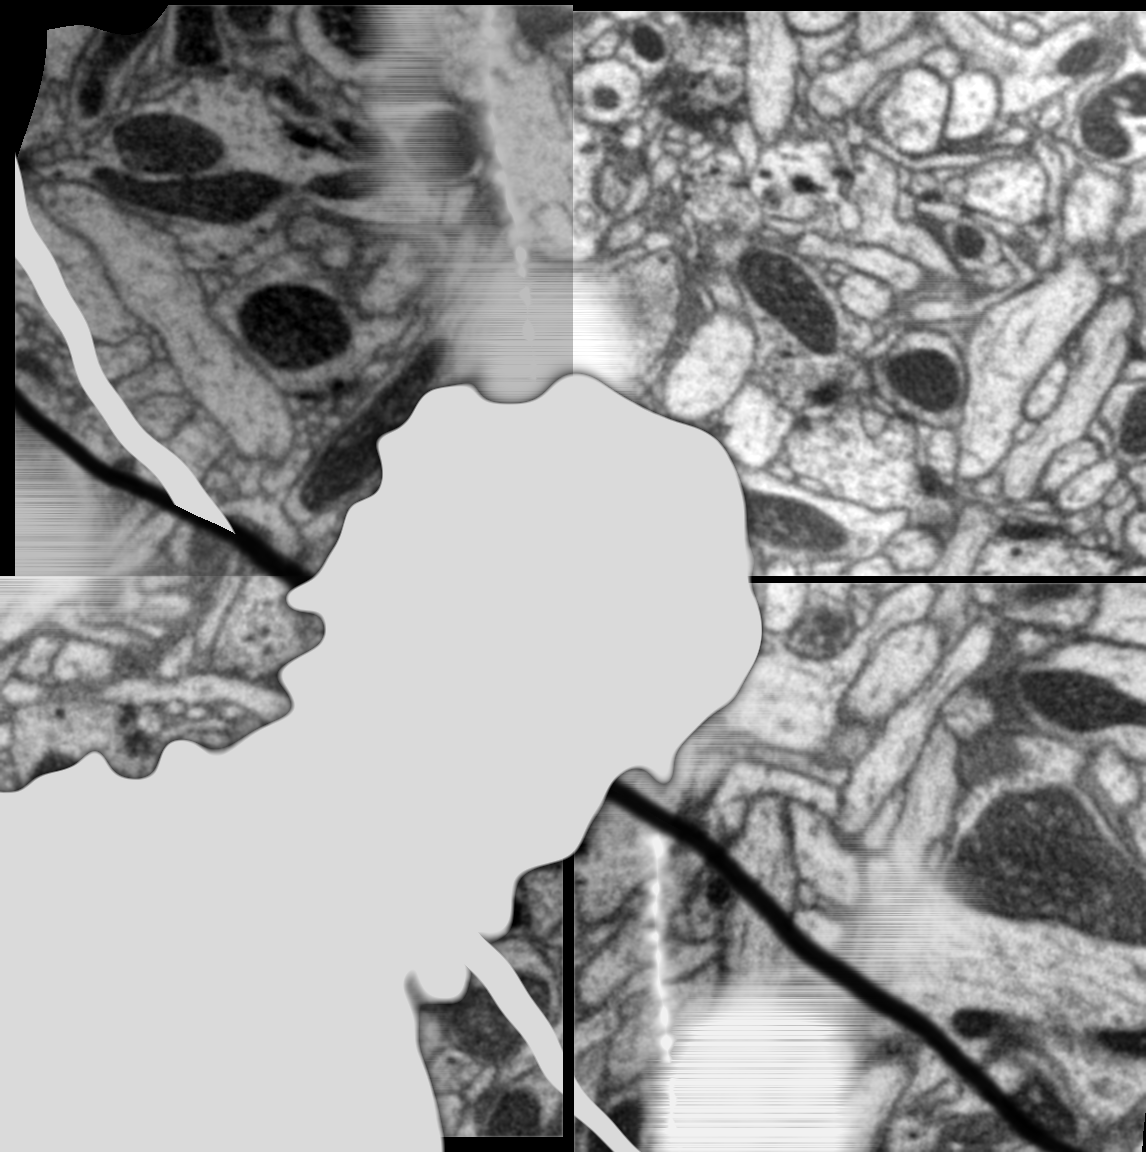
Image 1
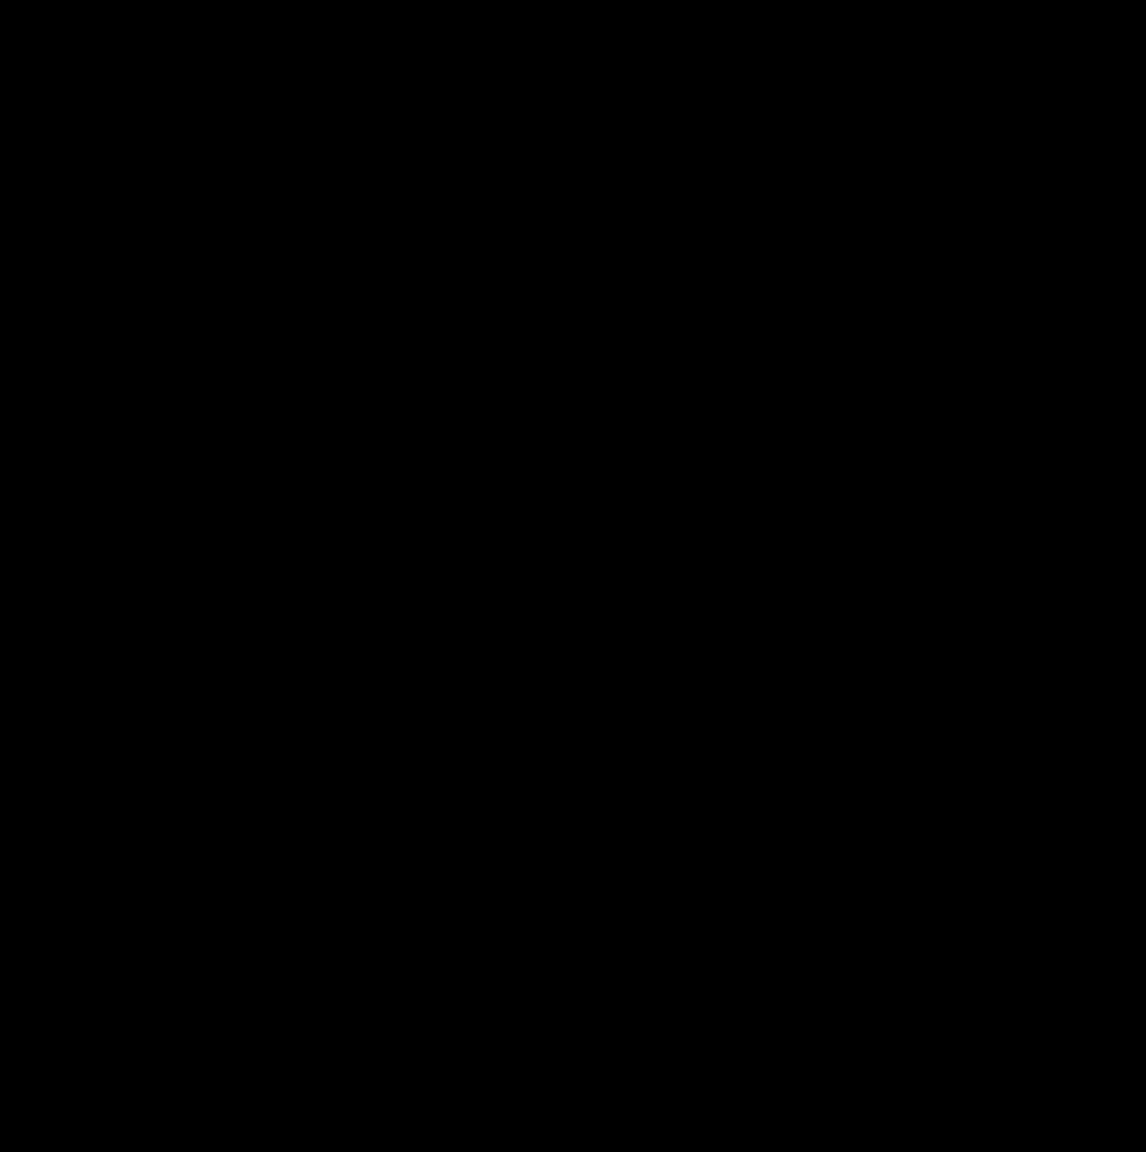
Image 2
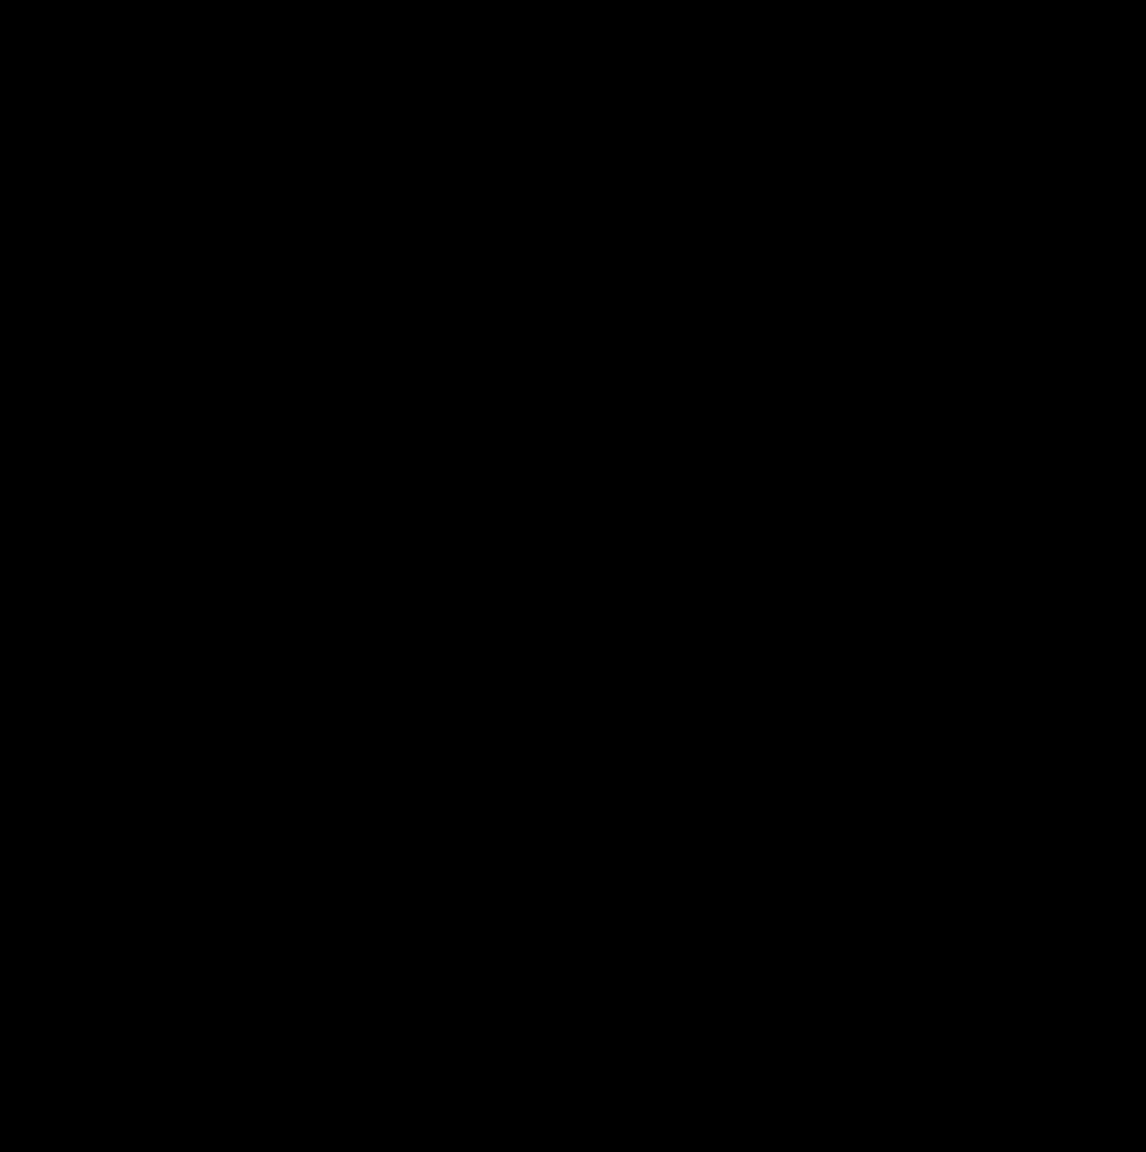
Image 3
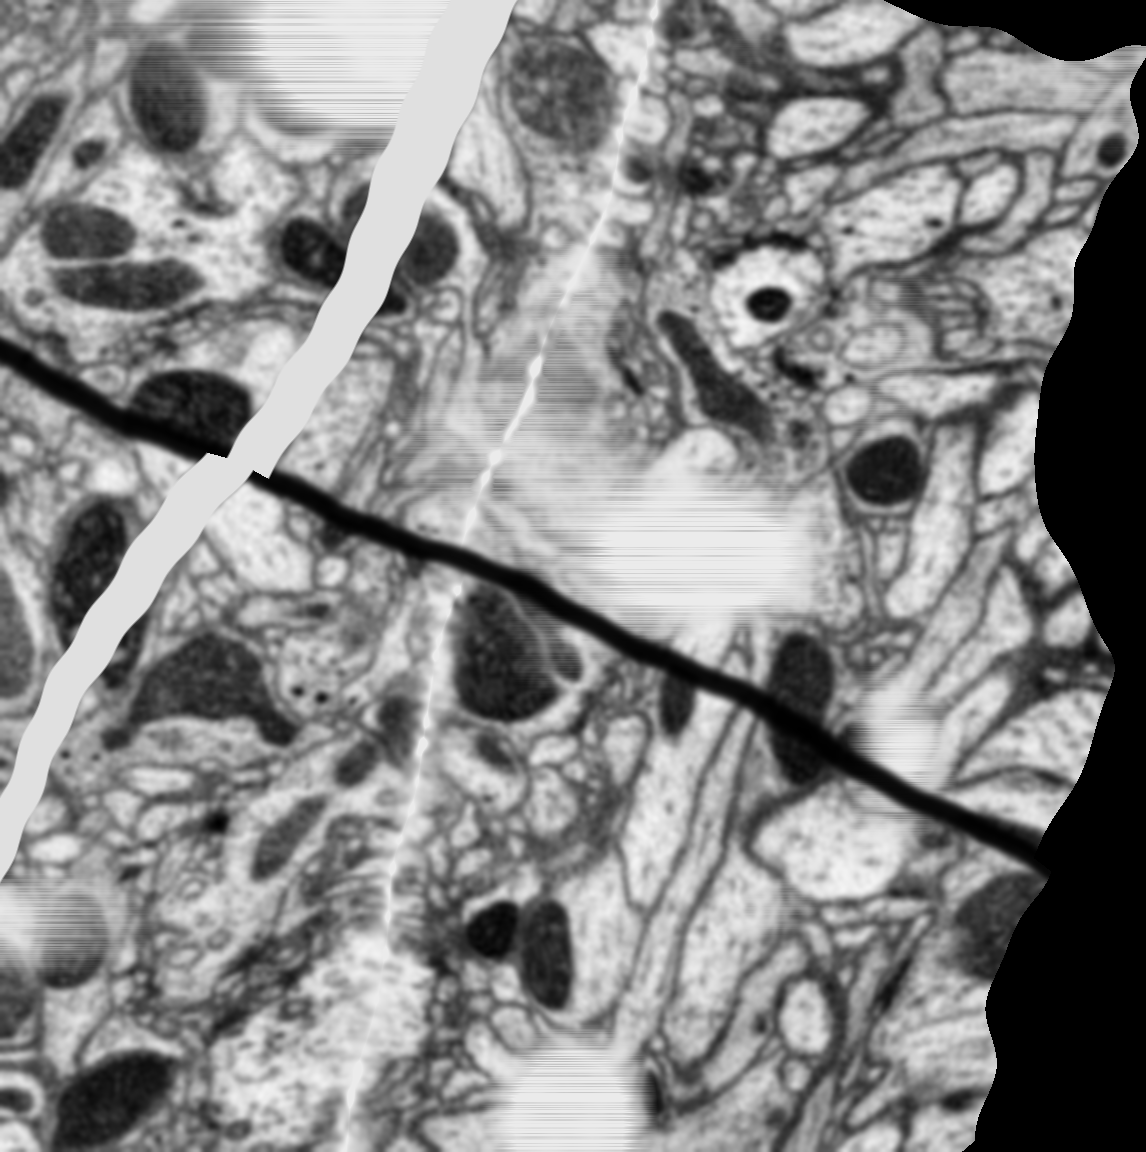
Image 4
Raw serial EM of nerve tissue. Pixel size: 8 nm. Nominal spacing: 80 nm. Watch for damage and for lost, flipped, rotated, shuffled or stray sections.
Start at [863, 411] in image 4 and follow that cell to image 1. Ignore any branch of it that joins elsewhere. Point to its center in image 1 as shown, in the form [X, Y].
[866, 298]

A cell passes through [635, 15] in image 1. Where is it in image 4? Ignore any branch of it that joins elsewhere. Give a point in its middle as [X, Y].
[646, 121]

